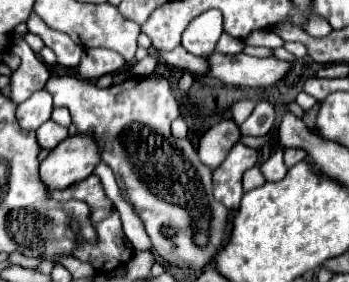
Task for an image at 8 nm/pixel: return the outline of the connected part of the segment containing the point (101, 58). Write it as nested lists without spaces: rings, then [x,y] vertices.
[[[85,49],[77,65],[77,75],[85,81],[93,81],[107,73],[117,73],[125,67],[123,57],[109,49]]]

